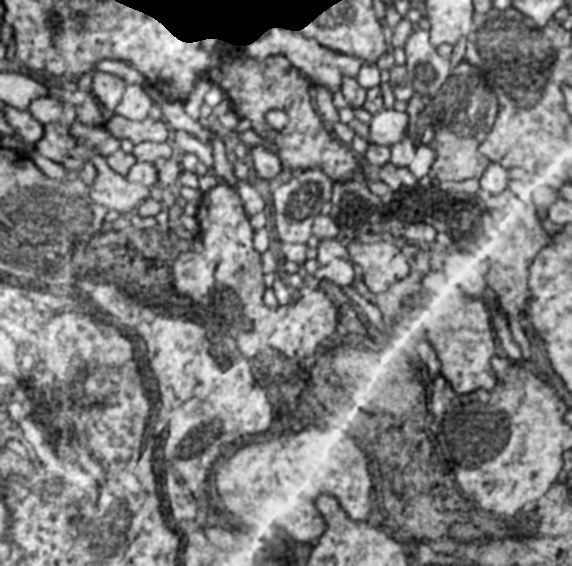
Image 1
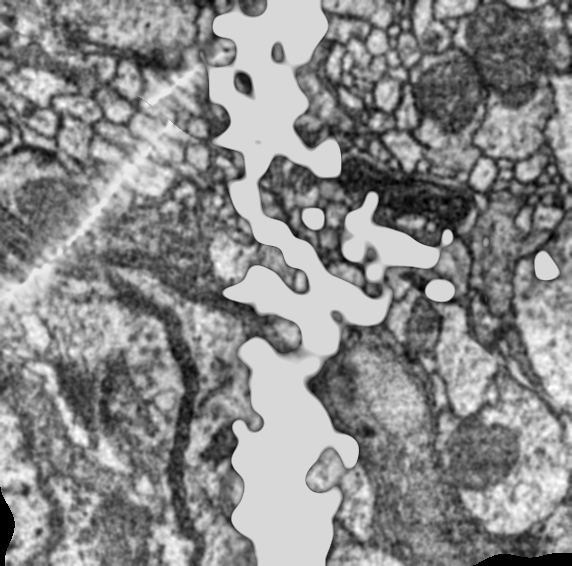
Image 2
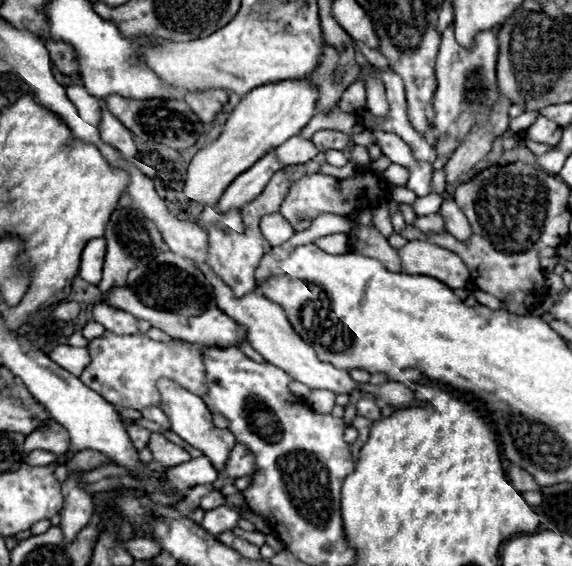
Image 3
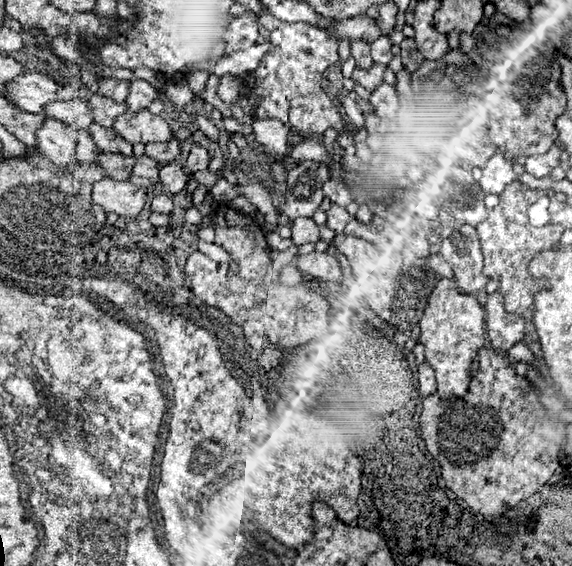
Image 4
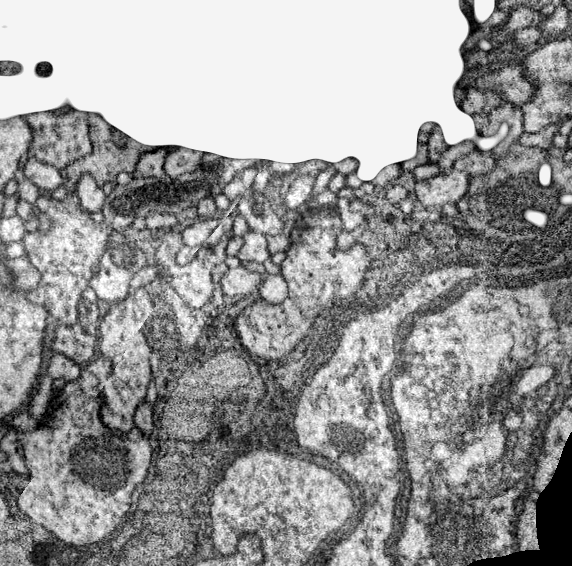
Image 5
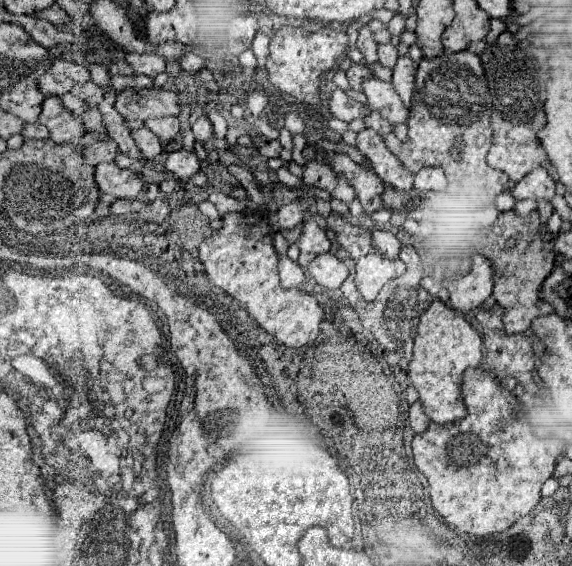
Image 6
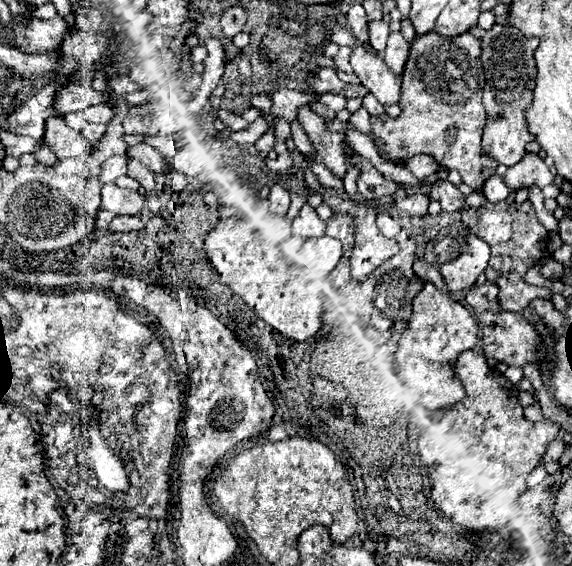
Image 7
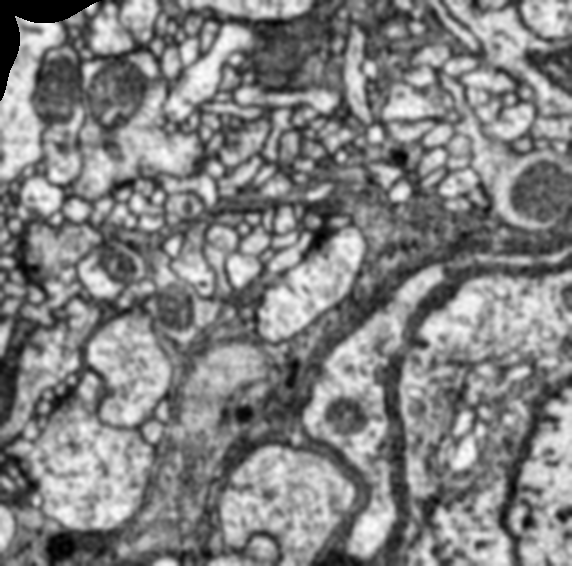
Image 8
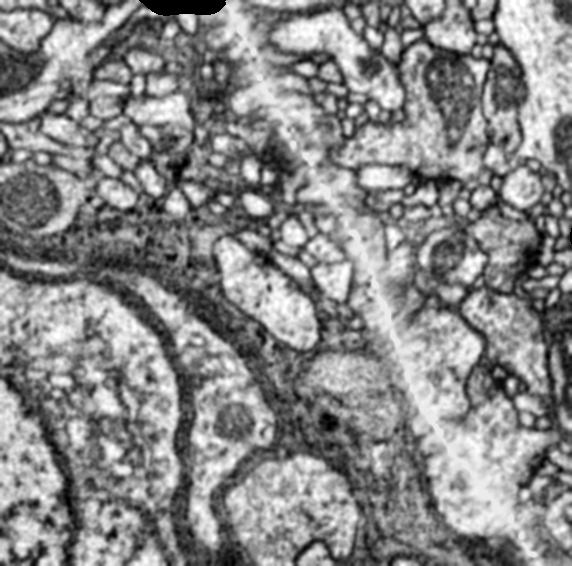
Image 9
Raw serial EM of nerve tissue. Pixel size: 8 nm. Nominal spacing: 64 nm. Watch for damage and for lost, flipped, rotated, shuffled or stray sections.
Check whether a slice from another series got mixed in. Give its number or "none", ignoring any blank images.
3

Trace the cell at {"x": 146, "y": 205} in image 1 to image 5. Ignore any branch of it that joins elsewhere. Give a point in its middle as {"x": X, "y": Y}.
{"x": 395, "y": 194}

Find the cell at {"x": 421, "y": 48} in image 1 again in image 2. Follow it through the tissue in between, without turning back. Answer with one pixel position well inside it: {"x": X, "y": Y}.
{"x": 434, "y": 38}

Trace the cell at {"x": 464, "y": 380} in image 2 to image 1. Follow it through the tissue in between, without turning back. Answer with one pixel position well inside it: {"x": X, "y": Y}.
{"x": 461, "y": 333}

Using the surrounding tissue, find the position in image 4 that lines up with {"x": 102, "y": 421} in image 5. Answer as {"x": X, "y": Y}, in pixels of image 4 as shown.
{"x": 467, "y": 391}

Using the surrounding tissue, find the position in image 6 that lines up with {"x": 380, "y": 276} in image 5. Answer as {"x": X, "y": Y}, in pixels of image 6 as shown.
{"x": 183, "y": 266}

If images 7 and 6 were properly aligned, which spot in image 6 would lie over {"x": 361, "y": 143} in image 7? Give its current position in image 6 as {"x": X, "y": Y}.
{"x": 367, "y": 161}

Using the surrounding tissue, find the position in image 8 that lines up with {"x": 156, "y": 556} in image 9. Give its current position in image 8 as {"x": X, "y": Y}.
{"x": 420, "y": 547}

